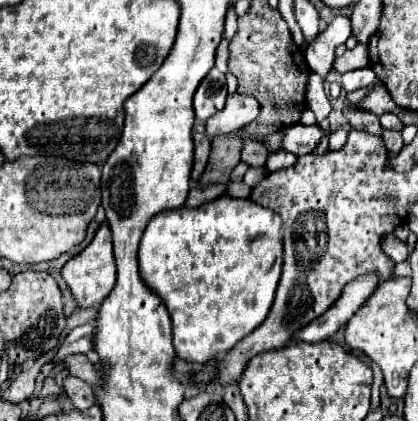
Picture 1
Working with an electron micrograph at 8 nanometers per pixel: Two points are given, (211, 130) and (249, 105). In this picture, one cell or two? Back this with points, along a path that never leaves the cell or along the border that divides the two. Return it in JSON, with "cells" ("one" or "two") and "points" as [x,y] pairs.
{"cells":"one","points":[[247,111]]}

